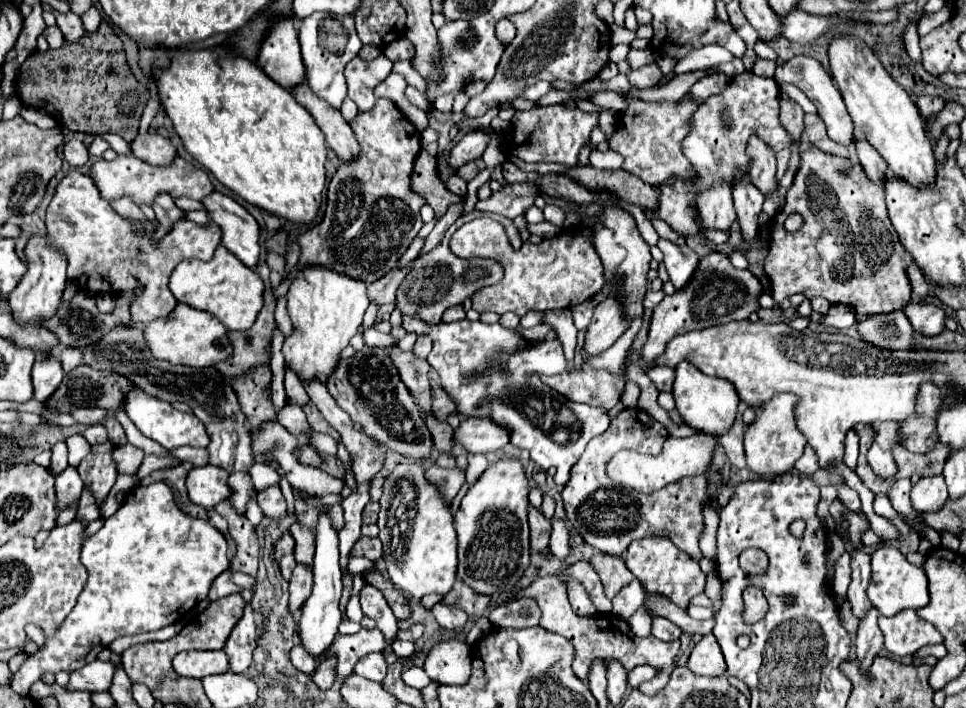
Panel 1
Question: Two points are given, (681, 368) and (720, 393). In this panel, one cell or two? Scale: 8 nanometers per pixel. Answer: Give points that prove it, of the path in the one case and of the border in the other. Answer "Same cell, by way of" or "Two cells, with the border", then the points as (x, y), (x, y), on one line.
Same cell, by way of (706, 393)

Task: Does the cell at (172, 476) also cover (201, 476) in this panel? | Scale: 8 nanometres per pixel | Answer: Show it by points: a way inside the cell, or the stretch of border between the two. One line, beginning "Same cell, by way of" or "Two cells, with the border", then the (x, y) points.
Two cells, with the border (193, 467), (188, 471), (185, 480), (188, 497), (192, 503), (208, 510)

